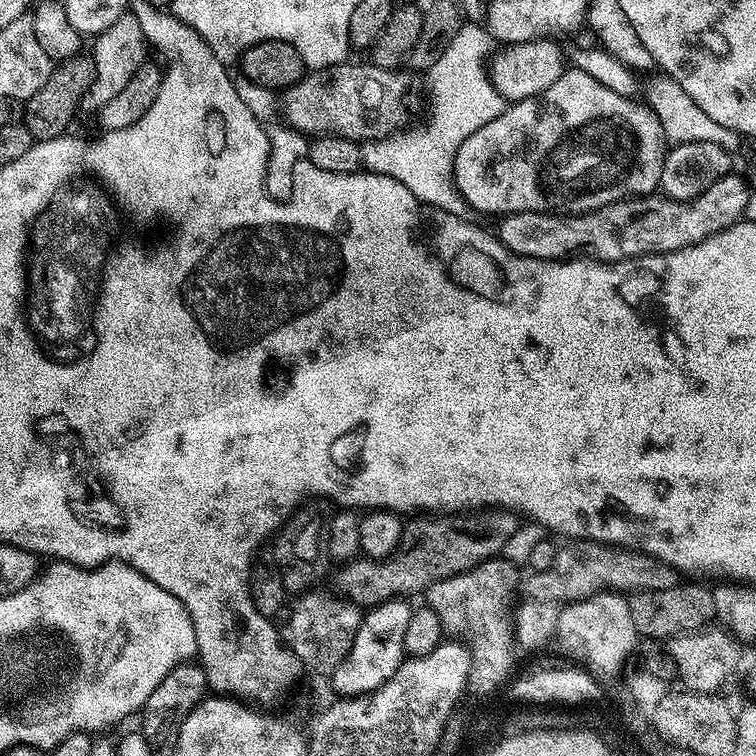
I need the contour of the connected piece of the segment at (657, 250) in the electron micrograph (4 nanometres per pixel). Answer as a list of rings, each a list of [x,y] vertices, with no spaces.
[[[729,174],[718,178],[693,200],[669,200],[663,194],[649,194],[639,198],[619,200],[602,206],[593,212],[584,212],[581,216],[565,216],[549,212],[509,212],[499,217],[500,225],[494,228],[496,239],[502,246],[519,256],[538,258],[539,260],[570,260],[583,258],[601,262],[633,260],[639,256],[654,256],[663,252],[682,250],[686,246],[702,243],[706,238],[726,230],[731,224],[739,224],[744,219],[750,184],[743,175]]]

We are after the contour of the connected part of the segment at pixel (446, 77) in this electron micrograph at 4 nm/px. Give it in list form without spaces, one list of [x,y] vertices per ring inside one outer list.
[[[465,22],[454,34],[450,41],[450,46],[442,50],[442,58],[434,62],[434,66],[427,69],[428,88],[432,91],[432,117],[428,120],[428,126],[421,132],[407,132],[398,134],[394,137],[388,137],[385,140],[374,140],[363,145],[364,153],[363,167],[370,172],[376,172],[379,176],[389,176],[394,182],[400,182],[414,198],[418,198],[429,208],[441,208],[455,216],[464,216],[466,205],[461,199],[459,192],[452,181],[452,167],[454,158],[458,154],[458,146],[474,134],[474,130],[482,130],[486,122],[494,122],[504,113],[506,101],[504,95],[496,89],[493,77],[490,75],[490,58],[488,55],[492,52],[494,41],[491,32],[480,22]]]

